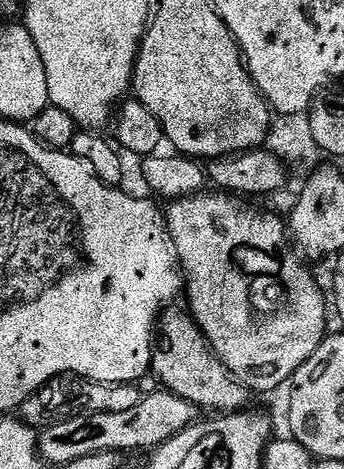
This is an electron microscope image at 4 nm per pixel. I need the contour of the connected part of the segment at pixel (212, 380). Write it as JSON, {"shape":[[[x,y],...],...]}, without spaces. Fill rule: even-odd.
{"shape":[[[167,307],[160,320],[161,338],[151,359],[155,377],[165,389],[188,400],[199,409],[208,408],[210,412],[245,411],[252,398],[251,391],[241,382],[237,382],[225,364],[215,356],[204,333],[198,329],[193,315],[176,307]]]}

